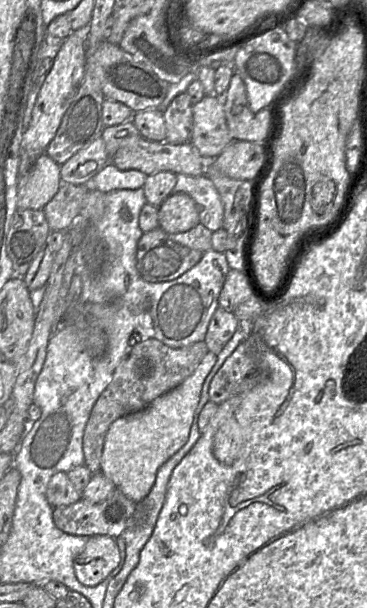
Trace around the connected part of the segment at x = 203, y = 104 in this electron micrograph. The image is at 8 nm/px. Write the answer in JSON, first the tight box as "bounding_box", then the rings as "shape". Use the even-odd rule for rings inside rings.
{"bounding_box":[190,95,231,158],"shape":[[[205,95],[193,105],[190,142],[204,158],[216,158],[231,143],[224,105],[219,96]]]}

